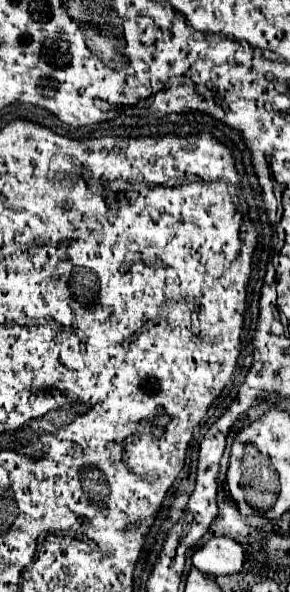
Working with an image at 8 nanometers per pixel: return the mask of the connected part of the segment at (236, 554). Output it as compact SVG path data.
M214 535L194 551L192 565L204 575L238 573L244 567L244 551L234 539L226 535Z

